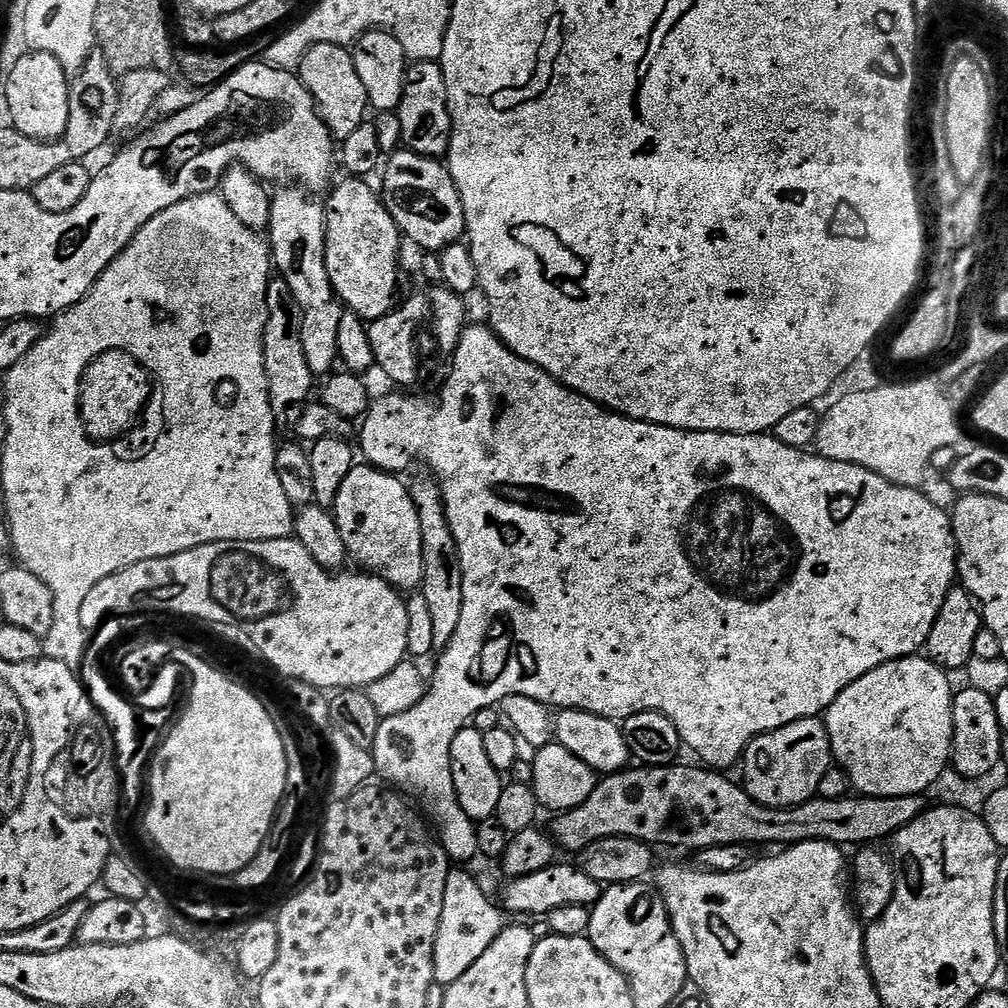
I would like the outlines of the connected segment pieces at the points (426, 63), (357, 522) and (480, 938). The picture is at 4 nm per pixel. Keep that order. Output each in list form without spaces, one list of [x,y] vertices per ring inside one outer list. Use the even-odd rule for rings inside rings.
[[[417,60],[409,63],[402,102],[398,109],[402,122],[403,147],[419,156],[447,157],[452,141],[452,116],[448,113],[446,78],[439,63],[434,60]]]
[[[371,466],[363,467],[352,468],[342,483],[342,490],[338,490],[334,515],[342,542],[346,542],[349,557],[353,561],[357,560],[365,573],[382,577],[397,590],[419,589],[422,582],[422,530],[418,526],[418,510],[412,501],[409,485],[404,485],[399,475],[382,472]]]
[[[456,866],[446,878],[446,899],[442,901],[442,922],[438,922],[438,938],[434,942],[434,978],[436,984],[447,986],[458,982],[482,954],[490,942],[502,934],[506,926],[506,913],[480,889],[480,884],[464,866]]]

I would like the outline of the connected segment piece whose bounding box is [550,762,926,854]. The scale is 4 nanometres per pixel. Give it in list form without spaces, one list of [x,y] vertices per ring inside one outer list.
[[[677,762],[675,764],[665,764],[663,768],[654,768],[651,766],[632,766],[622,772],[613,772],[605,775],[603,779],[597,783],[590,798],[582,803],[576,809],[570,809],[568,812],[559,813],[555,817],[556,820],[550,827],[550,835],[561,849],[564,848],[573,854],[579,854],[586,850],[586,846],[590,846],[599,840],[606,838],[614,838],[615,836],[625,836],[626,838],[634,838],[635,840],[643,840],[649,846],[657,846],[656,844],[665,844],[668,848],[693,848],[699,850],[701,848],[709,848],[710,846],[726,846],[727,844],[738,844],[747,846],[747,844],[776,844],[772,846],[787,846],[789,844],[801,844],[807,840],[821,840],[822,842],[830,842],[841,846],[849,846],[848,844],[856,844],[855,846],[872,846],[877,842],[887,841],[895,836],[898,830],[902,830],[906,826],[910,826],[910,822],[914,822],[914,818],[918,818],[926,810],[925,797],[919,796],[862,796],[859,794],[851,794],[852,796],[840,796],[837,800],[820,800],[821,798],[813,798],[807,800],[804,804],[798,804],[795,808],[768,808],[764,804],[757,802],[754,797],[745,792],[739,783],[736,784],[732,780],[727,780],[725,773],[720,770],[713,770],[707,766],[695,766],[691,768],[688,764]]]

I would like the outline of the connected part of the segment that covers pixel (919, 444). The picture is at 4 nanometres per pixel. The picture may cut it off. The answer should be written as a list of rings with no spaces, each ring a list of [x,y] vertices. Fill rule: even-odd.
[[[916,380],[913,384],[888,384],[888,382],[881,383],[880,388],[871,391],[863,391],[862,394],[851,395],[850,398],[845,398],[834,410],[830,410],[828,414],[822,417],[820,421],[820,429],[818,430],[818,438],[816,439],[814,448],[815,451],[822,458],[833,460],[834,462],[850,462],[854,466],[862,466],[866,470],[870,470],[874,474],[878,474],[882,478],[886,478],[891,484],[897,484],[903,488],[919,489],[920,483],[924,480],[924,475],[930,472],[930,465],[934,458],[934,453],[943,448],[951,448],[959,445],[961,421],[944,420],[944,403],[949,400],[948,393],[939,383],[932,380]]]

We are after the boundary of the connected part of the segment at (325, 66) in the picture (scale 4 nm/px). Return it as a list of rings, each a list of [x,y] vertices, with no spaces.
[[[319,44],[304,55],[298,75],[306,90],[314,98],[320,117],[324,125],[332,132],[337,141],[343,142],[366,122],[364,116],[370,112],[370,105],[366,98],[366,86],[358,78],[358,69],[354,67],[352,52],[343,44]]]

